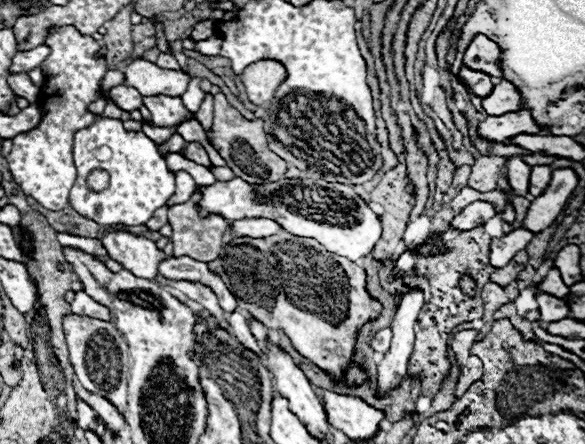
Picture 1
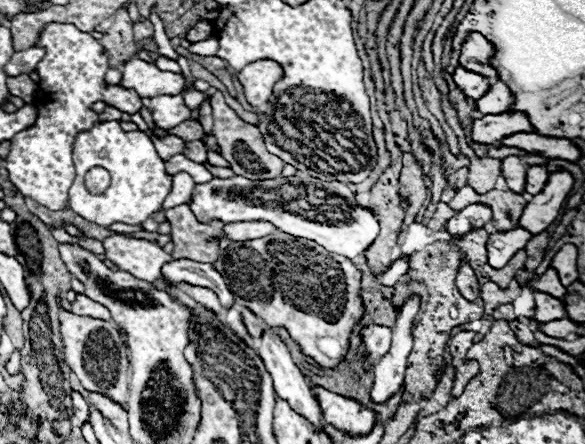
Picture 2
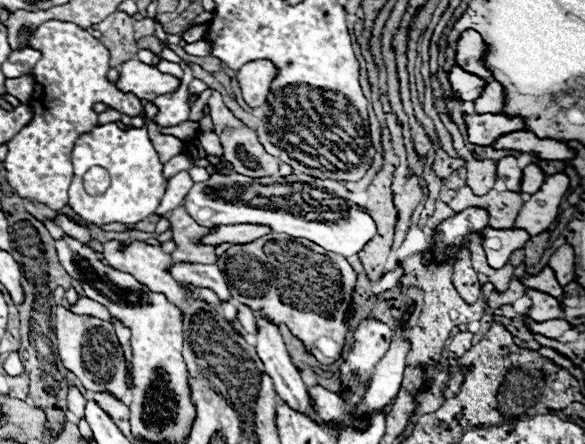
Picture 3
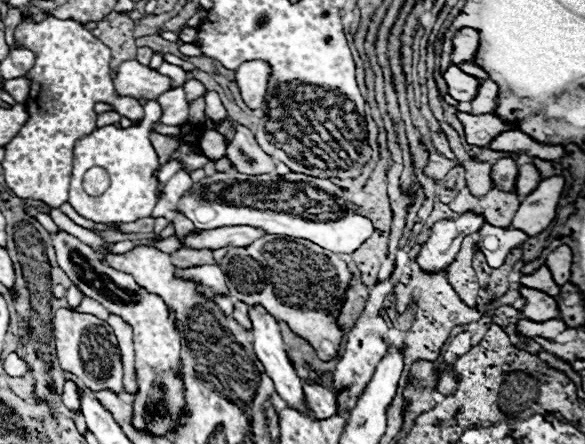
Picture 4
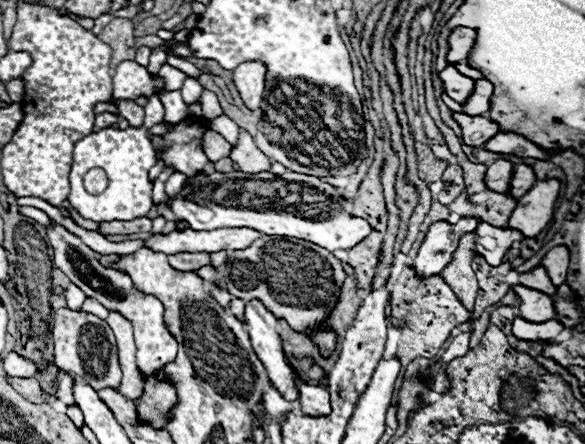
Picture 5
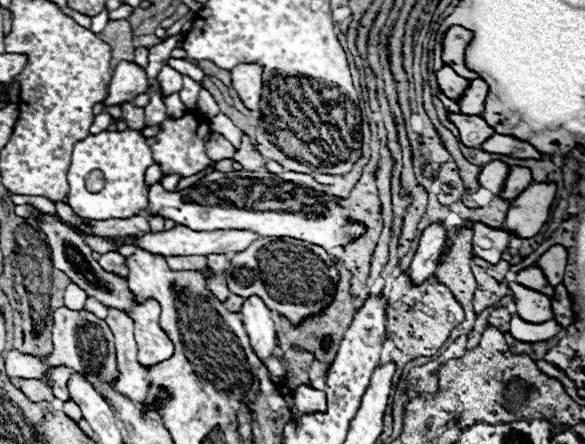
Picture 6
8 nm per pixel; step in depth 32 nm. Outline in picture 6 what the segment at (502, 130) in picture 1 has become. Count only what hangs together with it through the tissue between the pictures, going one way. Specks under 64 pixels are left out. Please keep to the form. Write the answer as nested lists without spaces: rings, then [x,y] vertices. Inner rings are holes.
[[[448,114],[448,120],[458,128],[458,140],[468,148],[480,146],[480,140],[494,134],[492,128],[486,124],[486,120],[482,120],[480,116]]]

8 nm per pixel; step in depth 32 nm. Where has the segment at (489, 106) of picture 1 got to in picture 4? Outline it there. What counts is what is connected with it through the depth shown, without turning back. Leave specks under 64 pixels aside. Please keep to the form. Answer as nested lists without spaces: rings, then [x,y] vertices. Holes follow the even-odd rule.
[[[480,80],[480,90],[470,102],[470,112],[492,112],[496,108],[498,88],[490,80]]]

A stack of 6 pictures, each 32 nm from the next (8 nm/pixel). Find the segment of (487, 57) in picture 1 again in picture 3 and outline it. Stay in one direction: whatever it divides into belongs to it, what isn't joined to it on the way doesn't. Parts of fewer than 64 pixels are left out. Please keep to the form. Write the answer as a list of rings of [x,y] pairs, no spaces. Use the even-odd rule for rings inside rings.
[[[464,30],[458,38],[458,50],[456,50],[456,66],[460,66],[462,70],[480,76],[482,80],[492,80],[492,74],[484,68],[482,60],[482,52],[484,52],[484,42],[482,36],[476,30]]]

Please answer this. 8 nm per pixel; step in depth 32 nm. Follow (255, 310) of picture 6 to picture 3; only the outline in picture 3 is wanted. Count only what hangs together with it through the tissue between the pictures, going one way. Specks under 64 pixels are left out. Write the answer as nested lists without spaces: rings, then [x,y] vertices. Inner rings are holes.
[[[254,312],[254,316],[256,316],[256,326],[258,326],[258,332],[256,332],[256,354],[260,356],[260,360],[262,360],[264,368],[266,368],[266,372],[268,372],[268,376],[274,380],[274,388],[276,388],[278,396],[292,410],[296,410],[296,412],[300,412],[300,414],[316,420],[316,410],[310,404],[310,398],[308,398],[306,386],[304,386],[304,382],[302,382],[302,378],[298,374],[298,368],[290,360],[290,354],[288,354],[288,350],[286,350],[286,346],[282,342],[280,332],[278,332],[278,326],[272,324],[272,322],[268,322],[264,316],[260,316],[260,312]]]

